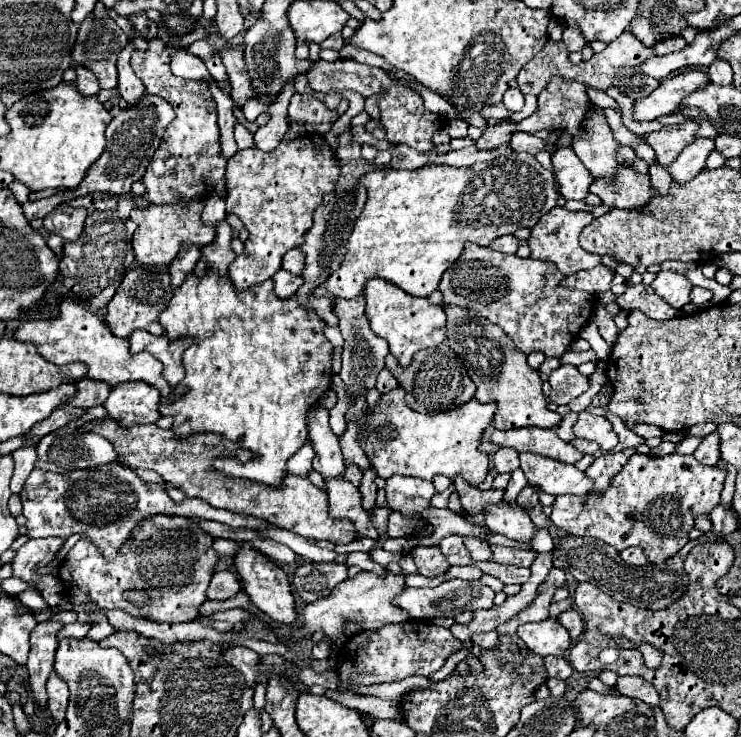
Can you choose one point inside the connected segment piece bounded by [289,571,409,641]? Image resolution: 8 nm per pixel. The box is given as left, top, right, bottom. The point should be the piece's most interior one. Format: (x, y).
(366, 598)

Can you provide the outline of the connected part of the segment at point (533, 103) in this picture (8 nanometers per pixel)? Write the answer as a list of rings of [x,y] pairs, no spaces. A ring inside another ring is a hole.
[[[527,95],[527,97],[525,97],[525,107],[523,107],[521,111],[513,113],[509,119],[511,119],[511,121],[521,121],[521,117],[533,115],[535,109],[537,109],[537,97],[535,97],[535,95]]]

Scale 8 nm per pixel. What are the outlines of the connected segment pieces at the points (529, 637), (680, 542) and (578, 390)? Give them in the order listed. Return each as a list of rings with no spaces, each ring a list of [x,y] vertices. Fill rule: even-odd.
[[[545,619],[539,623],[525,623],[517,629],[523,643],[537,655],[565,655],[571,645],[571,637],[567,629],[555,619]]]
[[[635,453],[611,479],[605,493],[557,497],[551,521],[571,535],[603,539],[617,551],[641,547],[651,563],[661,563],[671,559],[689,541],[695,517],[699,513],[711,513],[711,509],[719,503],[725,475],[725,469],[707,467],[695,461],[693,455],[673,453],[653,457]]]
[[[561,365],[549,375],[549,383],[553,387],[551,401],[555,405],[567,405],[571,399],[579,397],[589,389],[589,379],[577,371],[573,365]]]

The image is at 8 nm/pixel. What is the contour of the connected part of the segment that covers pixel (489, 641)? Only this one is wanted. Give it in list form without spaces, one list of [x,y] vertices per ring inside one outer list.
[[[489,631],[489,633],[473,633],[473,635],[471,635],[471,641],[473,641],[475,645],[479,645],[479,647],[485,647],[485,649],[495,647],[495,645],[499,643],[495,631]]]

